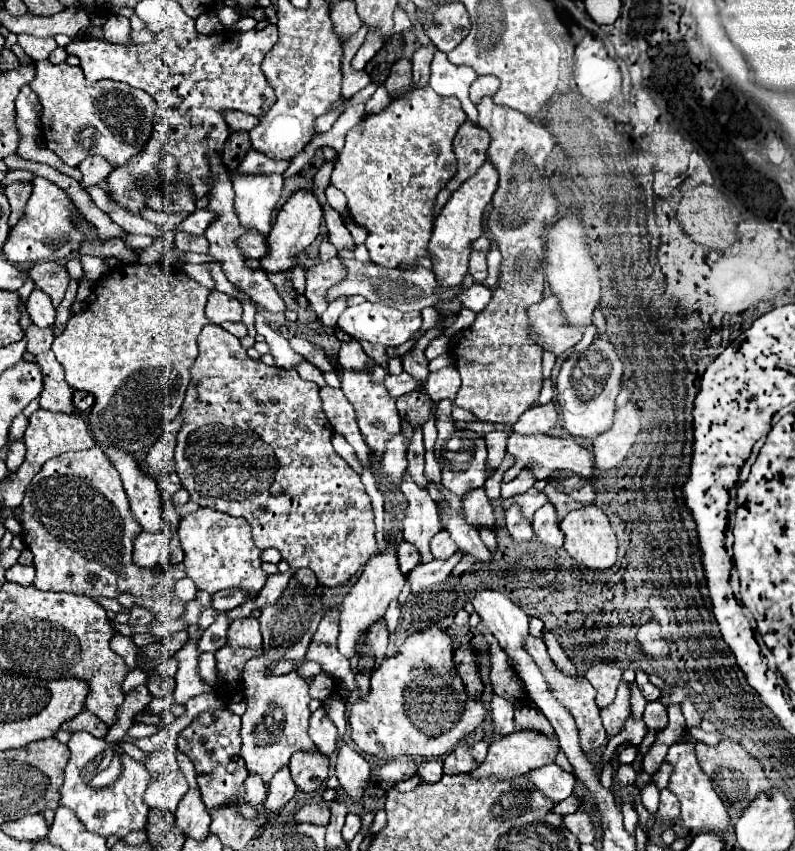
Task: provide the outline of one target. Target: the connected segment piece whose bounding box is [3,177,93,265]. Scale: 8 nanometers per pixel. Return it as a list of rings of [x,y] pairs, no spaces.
[[[35,177],[31,185],[33,185],[33,193],[25,207],[25,215],[11,229],[11,237],[3,245],[3,255],[7,261],[15,265],[23,265],[23,263],[65,259],[71,253],[79,251],[87,239],[93,239],[89,233],[81,231],[79,227],[81,211],[65,191],[61,191],[55,183],[43,177]]]

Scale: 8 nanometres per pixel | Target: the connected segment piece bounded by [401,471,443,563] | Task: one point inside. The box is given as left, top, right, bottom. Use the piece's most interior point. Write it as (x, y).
(421, 521)

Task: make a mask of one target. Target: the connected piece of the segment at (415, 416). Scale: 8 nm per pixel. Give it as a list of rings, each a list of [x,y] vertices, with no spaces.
[[[415,391],[415,393],[401,395],[397,399],[397,409],[401,417],[411,423],[411,427],[421,427],[431,413],[431,403],[433,401],[429,399],[429,395]]]

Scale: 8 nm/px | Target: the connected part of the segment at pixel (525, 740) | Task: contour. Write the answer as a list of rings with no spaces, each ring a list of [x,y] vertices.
[[[533,729],[517,731],[517,733],[511,733],[511,735],[505,735],[497,741],[493,741],[485,761],[481,763],[479,769],[475,769],[471,773],[471,777],[475,777],[475,779],[483,779],[483,777],[513,779],[517,775],[525,775],[527,771],[533,771],[535,767],[555,763],[557,753],[559,753],[559,741],[555,737],[547,737],[547,735],[543,735],[539,731],[533,731]]]

